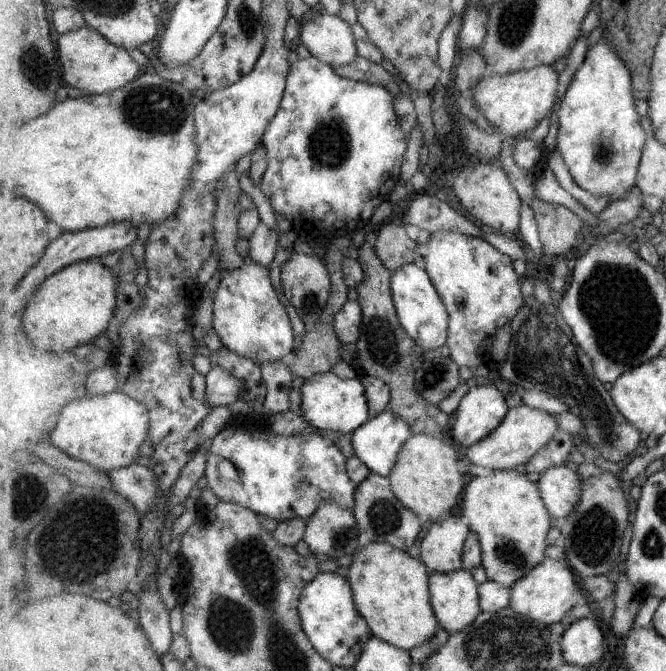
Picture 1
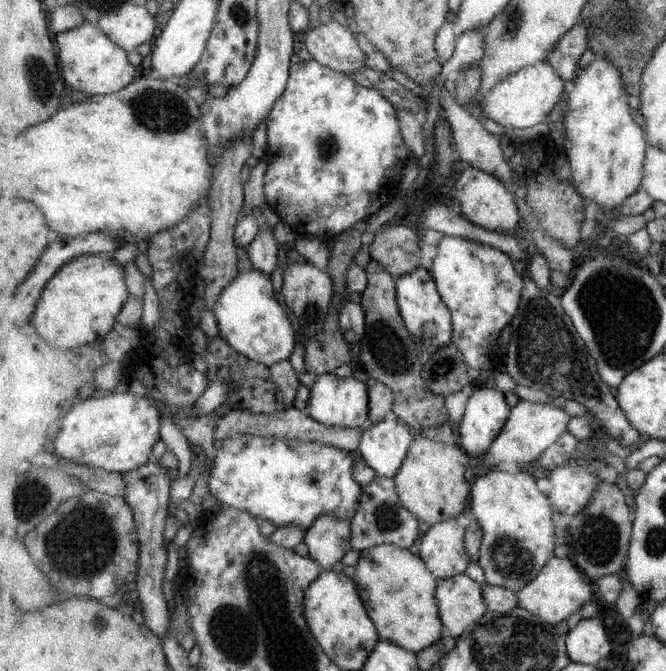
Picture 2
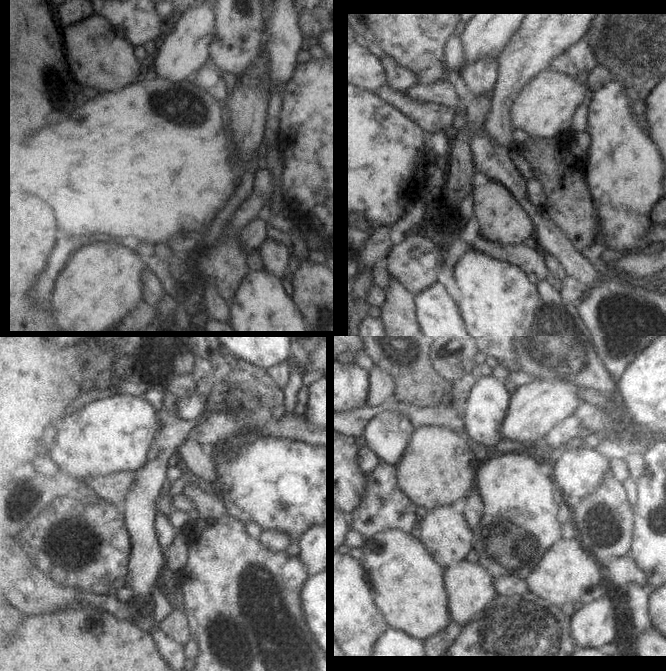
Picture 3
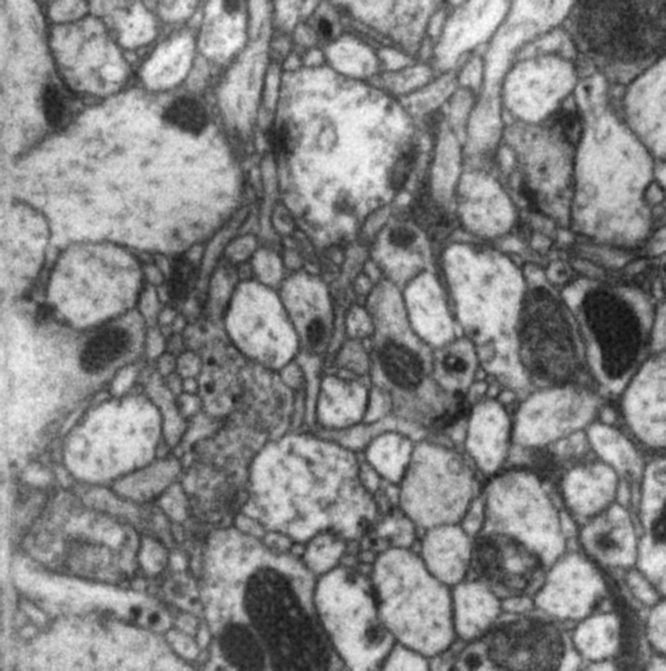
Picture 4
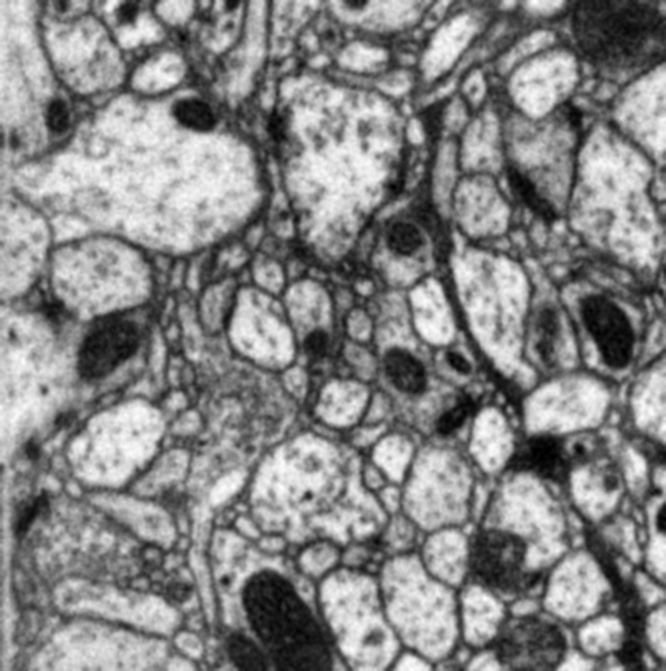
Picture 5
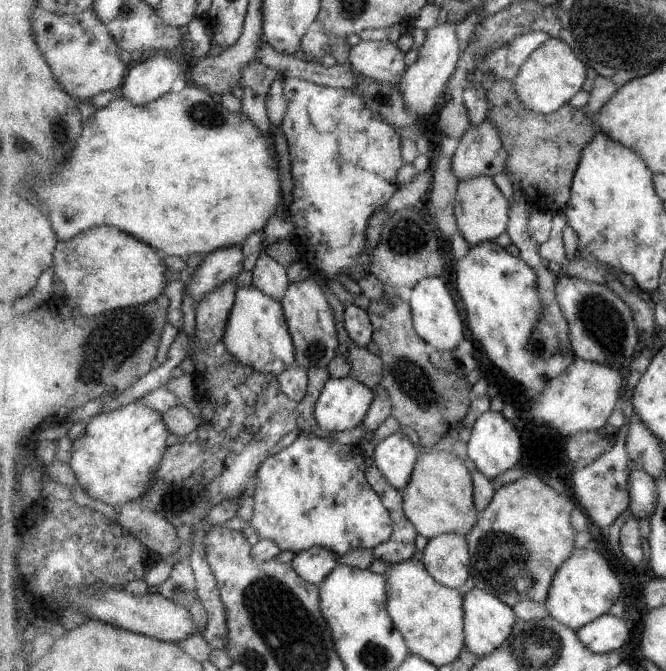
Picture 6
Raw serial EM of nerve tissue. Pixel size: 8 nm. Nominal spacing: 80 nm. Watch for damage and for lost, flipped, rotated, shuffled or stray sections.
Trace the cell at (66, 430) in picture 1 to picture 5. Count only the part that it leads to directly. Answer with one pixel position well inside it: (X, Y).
(119, 442)

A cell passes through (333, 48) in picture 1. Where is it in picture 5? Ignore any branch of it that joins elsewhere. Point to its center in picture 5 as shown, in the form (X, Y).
(362, 57)

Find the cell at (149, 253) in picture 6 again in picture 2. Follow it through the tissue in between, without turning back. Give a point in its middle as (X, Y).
(80, 306)

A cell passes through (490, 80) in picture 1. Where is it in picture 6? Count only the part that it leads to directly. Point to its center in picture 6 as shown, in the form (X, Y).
(553, 74)

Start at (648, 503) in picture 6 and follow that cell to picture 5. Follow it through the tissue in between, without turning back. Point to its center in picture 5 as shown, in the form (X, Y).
(638, 468)

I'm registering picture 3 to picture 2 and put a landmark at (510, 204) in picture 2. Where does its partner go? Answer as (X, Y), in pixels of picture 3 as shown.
(525, 217)

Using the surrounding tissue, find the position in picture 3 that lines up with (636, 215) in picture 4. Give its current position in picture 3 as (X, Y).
(651, 228)

